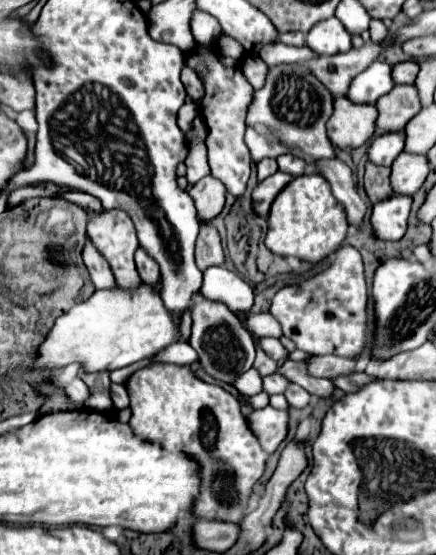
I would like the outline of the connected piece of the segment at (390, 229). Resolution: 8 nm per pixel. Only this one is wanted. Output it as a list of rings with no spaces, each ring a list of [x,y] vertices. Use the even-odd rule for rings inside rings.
[[[392,194],[388,200],[374,204],[370,224],[372,232],[380,240],[400,240],[408,226],[408,214],[410,214],[410,196]]]

